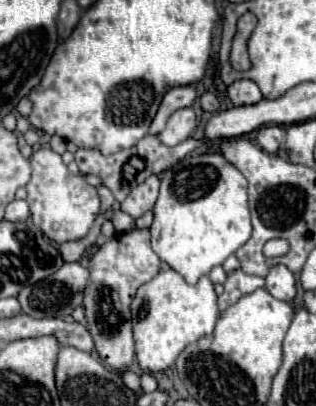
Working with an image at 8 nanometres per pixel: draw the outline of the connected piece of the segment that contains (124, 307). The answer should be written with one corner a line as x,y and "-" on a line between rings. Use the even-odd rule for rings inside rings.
132,230
122,232
110,238
100,250
92,256
88,270
90,280
84,290
84,316
88,324
88,332
94,340
94,350
98,358
114,368
118,374
124,374
134,362
134,338
132,338
132,312
130,304
136,296
136,290
152,280
158,274
160,258
150,248
150,232
144,230

